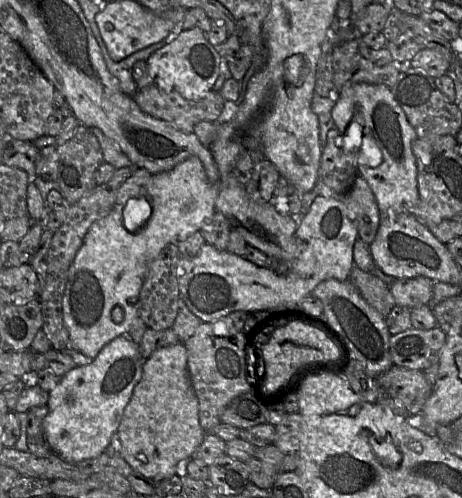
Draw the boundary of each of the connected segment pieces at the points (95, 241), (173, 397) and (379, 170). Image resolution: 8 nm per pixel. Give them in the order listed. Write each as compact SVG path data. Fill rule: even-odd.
M191 157L169 171L153 175L148 195L151 215L144 226L129 226L122 213L125 208L123 210L122 205L117 203L105 217L93 223L68 270L62 296L63 322L69 332L69 343L73 350L93 359L107 343L119 336L128 335L133 320L138 316L138 297L151 261L168 244L177 243L210 225L216 211L218 189L218 184L208 177L201 161ZM114 307L123 309L120 322L113 321L111 317Z
M179 342L156 350L144 361L142 378L134 388L111 442L113 452L120 455L133 470L158 481L176 474L178 463L193 456L204 435L205 431L199 421L198 399L188 372L187 351L184 344Z
M364 83L352 84L337 91L336 103L332 109L335 128L345 133L356 146L356 159L359 176L370 187L375 197L378 209L383 216L398 213L412 213L412 209L419 201L417 164L413 151L414 142L419 136L409 123L404 111L393 95L391 88L384 85Z

